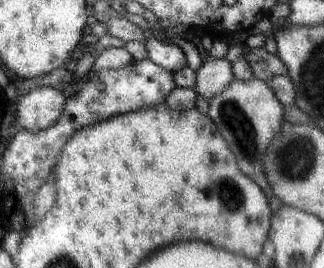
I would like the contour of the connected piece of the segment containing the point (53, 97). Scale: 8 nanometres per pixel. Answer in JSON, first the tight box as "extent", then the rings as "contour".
{"extent":[17,85,66,134],"contour":[[[44,85],[17,98],[17,116],[23,130],[36,134],[52,126],[64,110],[66,96],[62,91]]]}

